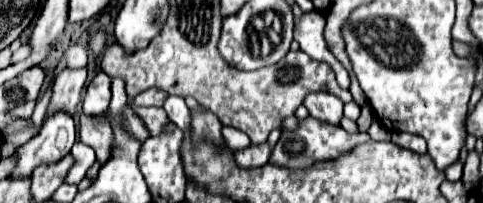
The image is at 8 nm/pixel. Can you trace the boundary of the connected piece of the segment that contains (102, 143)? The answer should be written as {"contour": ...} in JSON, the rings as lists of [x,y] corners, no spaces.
{"contour":[[[82,113],[78,129],[80,129],[80,141],[94,147],[96,159],[100,163],[106,163],[106,159],[110,157],[110,147],[112,147],[110,123],[94,123],[94,117]]]}

